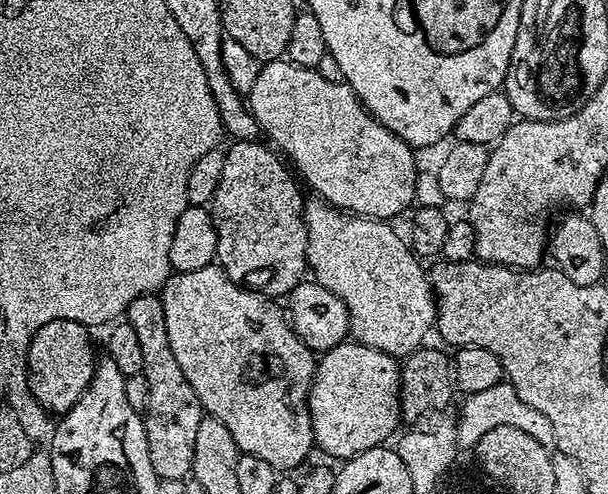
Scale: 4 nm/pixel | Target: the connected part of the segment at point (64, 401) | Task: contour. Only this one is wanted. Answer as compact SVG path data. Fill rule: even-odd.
M72 320L45 322L41 330L33 334L27 351L27 381L31 399L36 400L48 414L68 412L77 398L89 386L94 376L95 357L91 350L88 325Z

